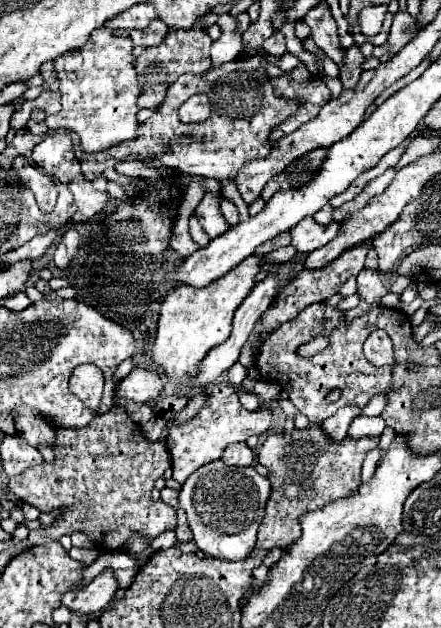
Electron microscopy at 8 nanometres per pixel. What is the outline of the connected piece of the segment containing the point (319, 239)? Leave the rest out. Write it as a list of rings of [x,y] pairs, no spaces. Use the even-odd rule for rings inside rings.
[[[312,217],[302,219],[302,223],[298,223],[298,227],[290,229],[290,237],[292,237],[292,245],[298,251],[314,251],[322,245],[326,245],[330,239],[336,237],[338,233],[338,223],[332,221],[330,225],[318,225]]]

